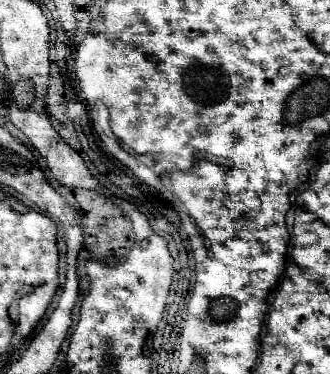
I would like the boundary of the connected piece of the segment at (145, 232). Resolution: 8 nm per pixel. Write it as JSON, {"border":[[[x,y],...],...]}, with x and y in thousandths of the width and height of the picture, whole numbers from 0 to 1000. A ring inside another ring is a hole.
{"border":[[[397,559],[397,596],[403,596],[403,623],[409,623],[409,644],[439,644],[464,628],[458,602],[445,591],[445,580],[433,570],[421,570],[415,559]]]}

